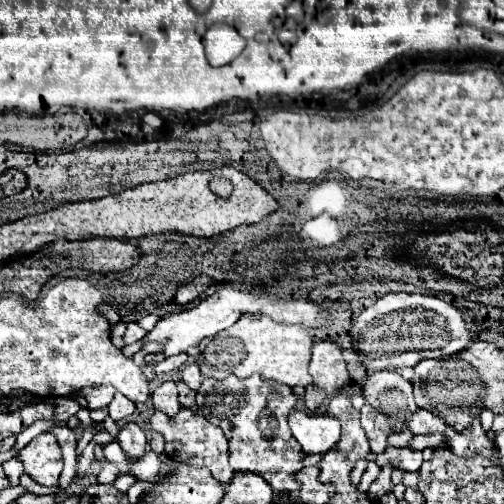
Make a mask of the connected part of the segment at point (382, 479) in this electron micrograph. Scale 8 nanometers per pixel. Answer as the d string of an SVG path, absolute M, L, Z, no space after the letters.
M392 464L382 466L380 476L370 484L370 490L368 490L368 492L370 492L370 498L380 500L384 494L388 494L388 492L394 488L394 484L392 484L392 480L390 480L392 472L394 472L394 466L392 466Z

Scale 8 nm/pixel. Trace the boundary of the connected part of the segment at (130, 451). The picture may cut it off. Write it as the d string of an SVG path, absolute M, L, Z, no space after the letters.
M124 422L118 428L116 442L122 446L126 456L134 458L134 460L140 458L146 452L146 448L148 448L148 438L146 438L144 430L138 424L134 424L134 422Z

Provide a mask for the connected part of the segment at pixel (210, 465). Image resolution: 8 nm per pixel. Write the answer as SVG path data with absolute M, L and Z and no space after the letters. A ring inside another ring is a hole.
M182 408L174 418L162 414L162 412L154 412L150 418L150 428L158 434L164 436L166 440L166 448L164 452L174 458L174 460L182 460L186 464L198 466L198 468L208 468L212 472L212 476L220 482L228 482L234 476L234 470L228 464L228 442L224 436L224 430L212 422L208 422L204 416L194 414L186 408Z

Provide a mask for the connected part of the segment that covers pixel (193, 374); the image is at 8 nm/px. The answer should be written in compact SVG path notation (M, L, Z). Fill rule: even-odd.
M192 362L192 364L186 364L184 366L184 370L182 370L182 380L188 384L188 388L192 388L192 390L198 390L200 388L200 382L202 382L202 374L200 374L200 368L198 368L198 364L196 362Z

